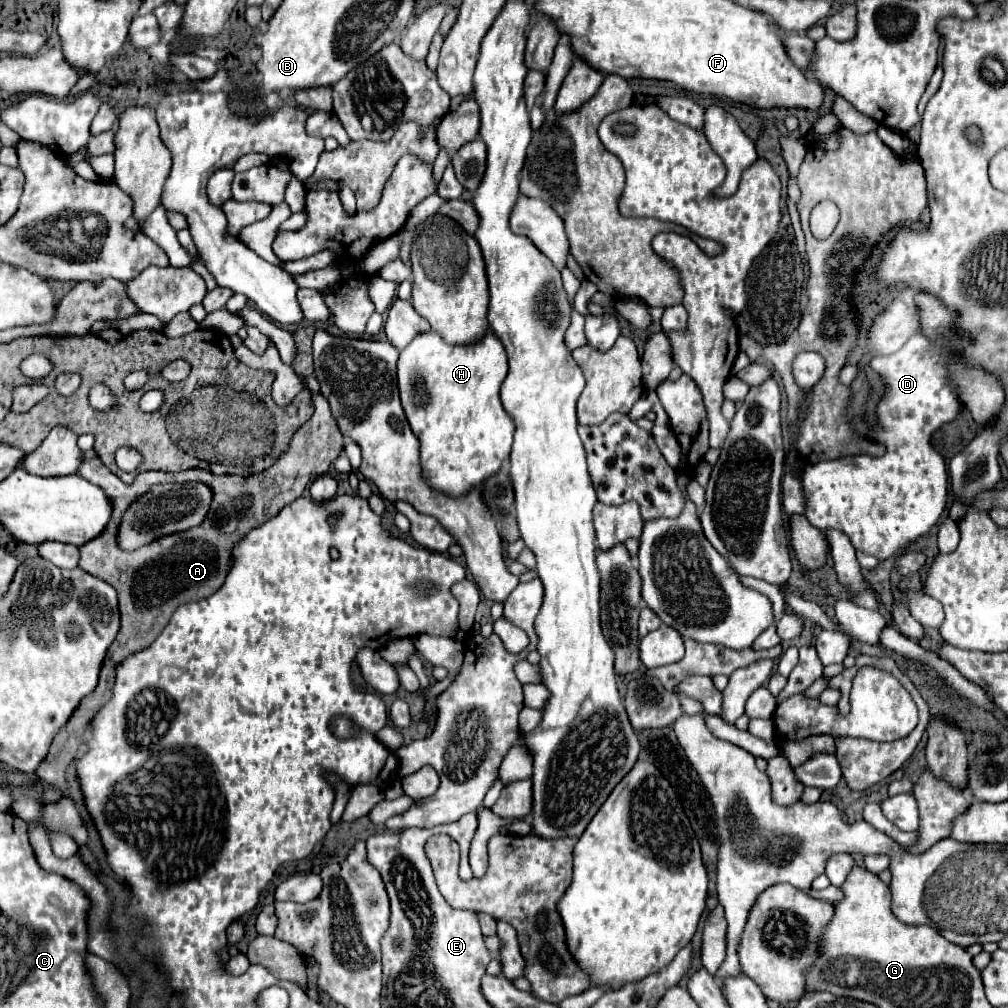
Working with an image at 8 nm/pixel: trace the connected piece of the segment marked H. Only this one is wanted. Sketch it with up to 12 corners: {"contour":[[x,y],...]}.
{"contour":[[417,335],[397,363],[423,479],[467,495],[509,459],[507,355]]}

